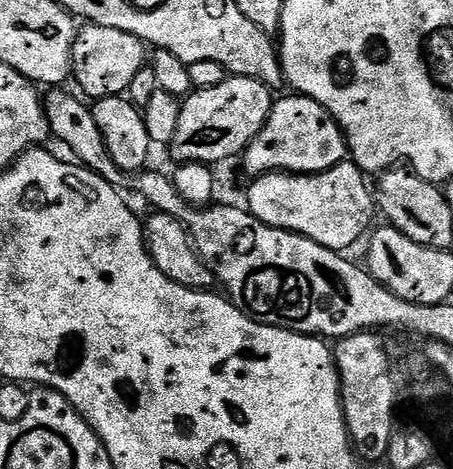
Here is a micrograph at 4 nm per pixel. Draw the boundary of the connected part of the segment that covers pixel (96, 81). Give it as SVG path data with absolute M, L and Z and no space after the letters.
M90 24L84 25L78 31L75 40L75 53L73 55L74 81L79 81L80 88L84 90L82 93L91 100L126 95L131 89L133 78L137 76L137 72L144 69L145 54L143 58L143 50L145 51L144 42L137 40L137 36L129 36L129 32L121 32L117 28L101 28Z

